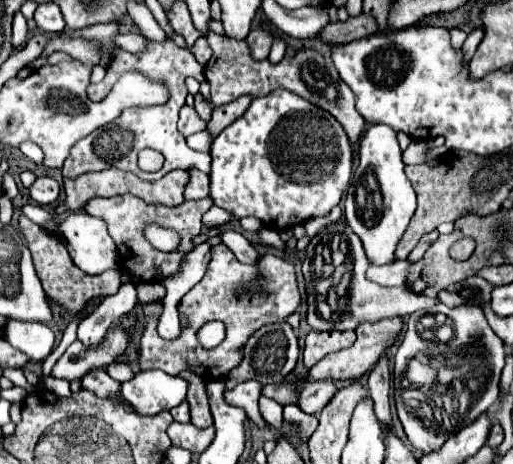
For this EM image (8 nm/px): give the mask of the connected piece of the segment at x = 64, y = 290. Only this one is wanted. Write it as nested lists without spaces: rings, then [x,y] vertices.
[[[19,217],[19,231],[25,235],[27,247],[33,255],[33,263],[39,275],[39,281],[49,297],[49,301],[59,303],[63,309],[71,311],[71,313],[79,313],[85,309],[85,305],[91,299],[99,299],[99,297],[107,297],[119,291],[121,287],[121,277],[117,271],[105,271],[97,277],[81,273],[81,269],[77,269],[77,265],[73,265],[73,259],[69,257],[69,251],[65,249],[65,243],[61,241],[61,235],[57,233],[47,233],[43,227],[35,225],[33,221],[29,221],[27,217]]]

